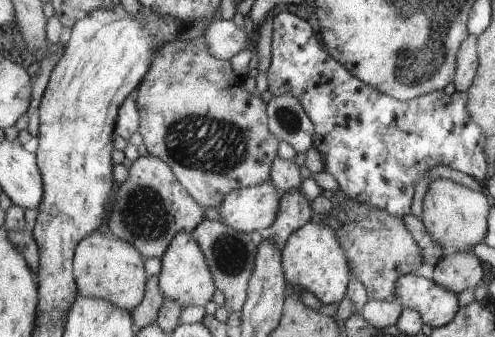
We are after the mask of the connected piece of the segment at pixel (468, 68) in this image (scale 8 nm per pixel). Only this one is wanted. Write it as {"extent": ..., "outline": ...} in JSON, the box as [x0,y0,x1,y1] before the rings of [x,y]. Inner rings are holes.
{"extent":[454,35,479,92],"outline":[[[468,35],[457,54],[457,65],[454,77],[454,87],[458,92],[468,92],[475,79],[479,58],[477,57],[477,37]]]}

